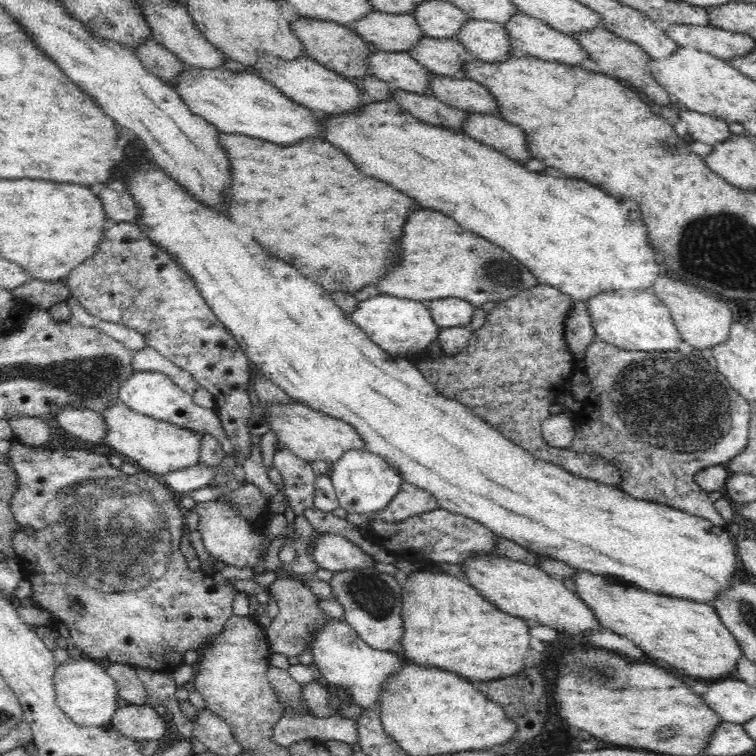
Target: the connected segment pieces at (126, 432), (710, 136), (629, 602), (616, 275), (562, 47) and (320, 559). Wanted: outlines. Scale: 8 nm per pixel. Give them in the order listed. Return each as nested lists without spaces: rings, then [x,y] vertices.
[[[120,400],[101,411],[105,420],[106,436],[104,444],[122,454],[122,458],[132,459],[134,465],[142,471],[155,475],[167,475],[186,467],[196,466],[200,462],[202,434],[198,431],[186,430],[169,422],[138,414],[128,408]]]
[[[681,110],[678,112],[678,118],[688,126],[686,138],[689,140],[698,140],[698,142],[714,146],[733,135],[726,121],[713,116],[691,110]]]
[[[574,569],[571,581],[575,585],[575,593],[594,613],[599,626],[631,640],[643,650],[645,656],[650,656],[652,660],[664,660],[666,666],[678,668],[682,674],[686,674],[686,678],[694,676],[696,680],[703,682],[735,676],[736,660],[743,657],[742,649],[733,634],[720,622],[720,617],[711,604],[651,593],[582,569]]]
[[[184,65],[173,90],[192,114],[203,118],[224,134],[243,134],[278,145],[293,145],[308,137],[328,141],[332,146],[344,150],[358,170],[362,170],[362,174],[402,190],[422,208],[434,208],[436,212],[454,219],[464,230],[503,248],[533,274],[538,285],[553,286],[576,302],[606,291],[651,292],[657,276],[670,272],[662,258],[648,246],[646,226],[642,220],[632,222],[624,218],[620,212],[622,204],[610,198],[606,192],[574,178],[552,178],[528,171],[524,165],[519,165],[464,132],[420,122],[392,100],[364,103],[360,110],[328,115],[292,102],[272,83],[249,70],[233,72],[224,67],[199,69],[192,65]]]
[[[514,14],[508,22],[503,23],[503,27],[513,50],[524,53],[526,57],[561,62],[568,66],[580,66],[582,60],[589,58],[588,53],[570,34],[554,30],[526,14]]]
[[[321,533],[311,552],[318,568],[333,573],[343,570],[375,568],[376,561],[352,541],[336,534]]]

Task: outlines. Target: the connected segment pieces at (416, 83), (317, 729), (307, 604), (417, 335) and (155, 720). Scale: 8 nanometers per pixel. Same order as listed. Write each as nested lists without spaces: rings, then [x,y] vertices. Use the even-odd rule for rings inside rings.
[[[370,51],[366,59],[369,74],[398,89],[423,95],[430,92],[430,75],[425,66],[418,64],[407,52]]]
[[[310,713],[301,716],[286,716],[273,724],[271,740],[280,746],[288,746],[304,739],[324,742],[336,740],[353,745],[357,743],[358,721],[340,717],[337,713],[326,718],[316,718]]]
[[[278,575],[272,584],[269,584],[270,594],[275,596],[279,607],[278,615],[271,620],[271,624],[263,627],[271,654],[283,654],[284,656],[298,656],[310,644],[313,632],[325,625],[329,616],[318,608],[318,595],[314,595],[300,581],[294,581]]]
[[[379,295],[360,301],[356,310],[348,314],[349,319],[363,330],[370,340],[393,357],[408,359],[426,354],[431,342],[436,340],[441,329],[432,318],[425,302],[416,302],[407,298]]]
[[[148,704],[118,708],[109,722],[120,734],[136,741],[158,741],[166,734],[167,724]]]

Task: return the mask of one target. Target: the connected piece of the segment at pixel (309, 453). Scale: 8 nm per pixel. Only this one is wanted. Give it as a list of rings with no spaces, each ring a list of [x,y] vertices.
[[[261,402],[260,415],[268,422],[270,430],[276,439],[291,451],[296,457],[312,463],[324,461],[328,464],[336,463],[347,450],[362,450],[364,443],[358,432],[343,420],[322,414],[302,403],[270,404]]]

